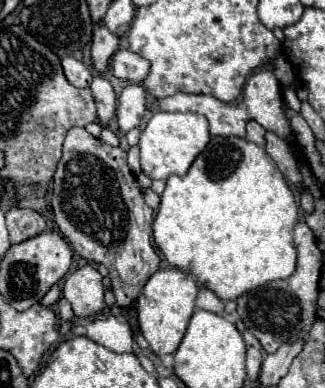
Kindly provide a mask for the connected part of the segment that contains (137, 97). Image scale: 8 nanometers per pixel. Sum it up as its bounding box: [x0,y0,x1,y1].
[116,85,146,135]

